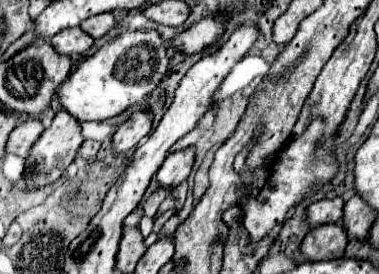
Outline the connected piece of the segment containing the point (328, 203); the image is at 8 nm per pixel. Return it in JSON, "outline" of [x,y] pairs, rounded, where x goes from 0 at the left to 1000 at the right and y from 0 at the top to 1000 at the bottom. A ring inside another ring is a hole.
{"outline":[[[850,726],[839,741],[823,741],[813,755],[813,807],[818,821],[850,821],[850,814],[892,814],[902,799],[908,770],[908,726]]]}

